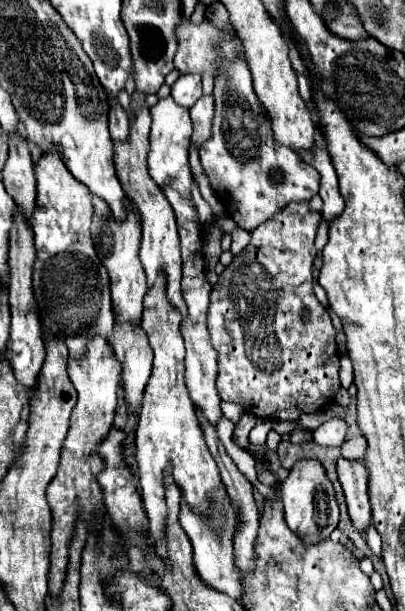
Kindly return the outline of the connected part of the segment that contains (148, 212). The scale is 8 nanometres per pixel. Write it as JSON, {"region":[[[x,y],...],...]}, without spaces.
{"region":[[[131,105],[137,119],[131,125],[131,137],[127,143],[117,143],[115,145],[115,169],[117,177],[123,185],[125,197],[129,205],[139,213],[141,217],[141,249],[139,257],[147,275],[147,287],[153,287],[153,281],[163,275],[165,277],[165,291],[167,291],[167,301],[183,315],[187,317],[187,307],[183,303],[181,295],[181,253],[179,253],[179,237],[177,237],[177,227],[175,227],[175,213],[169,205],[169,201],[163,195],[163,189],[157,187],[155,181],[151,181],[147,173],[147,153],[149,153],[149,127],[151,127],[151,115],[145,105]]]}

